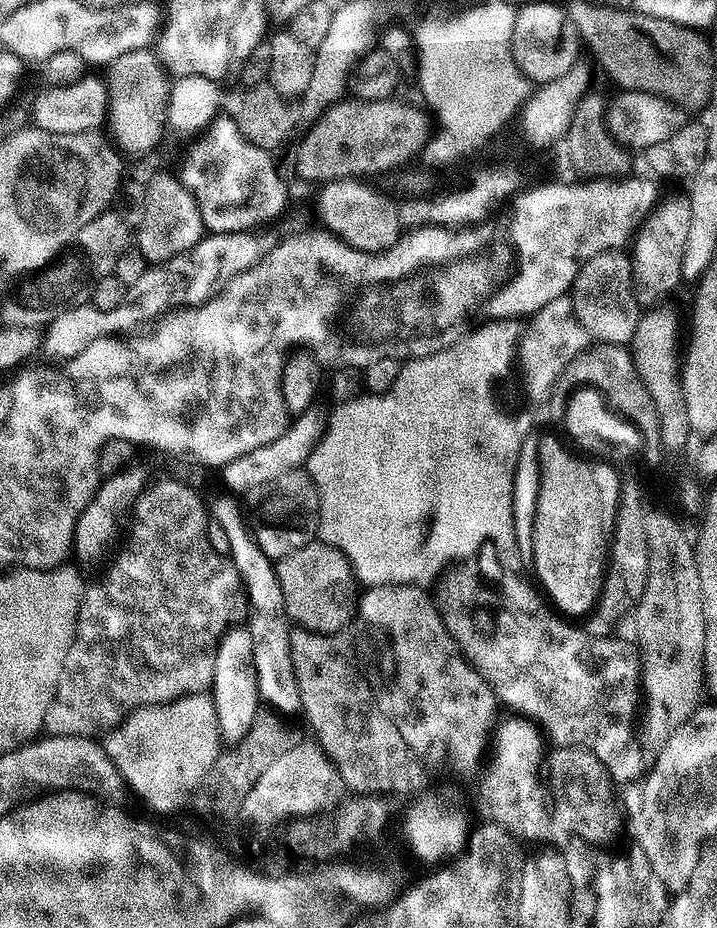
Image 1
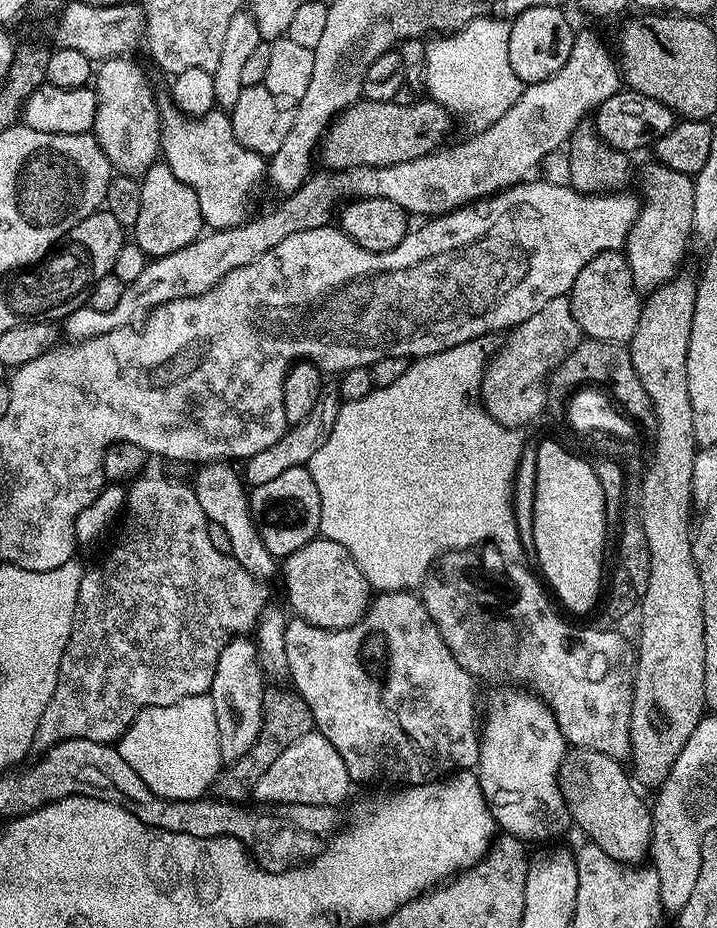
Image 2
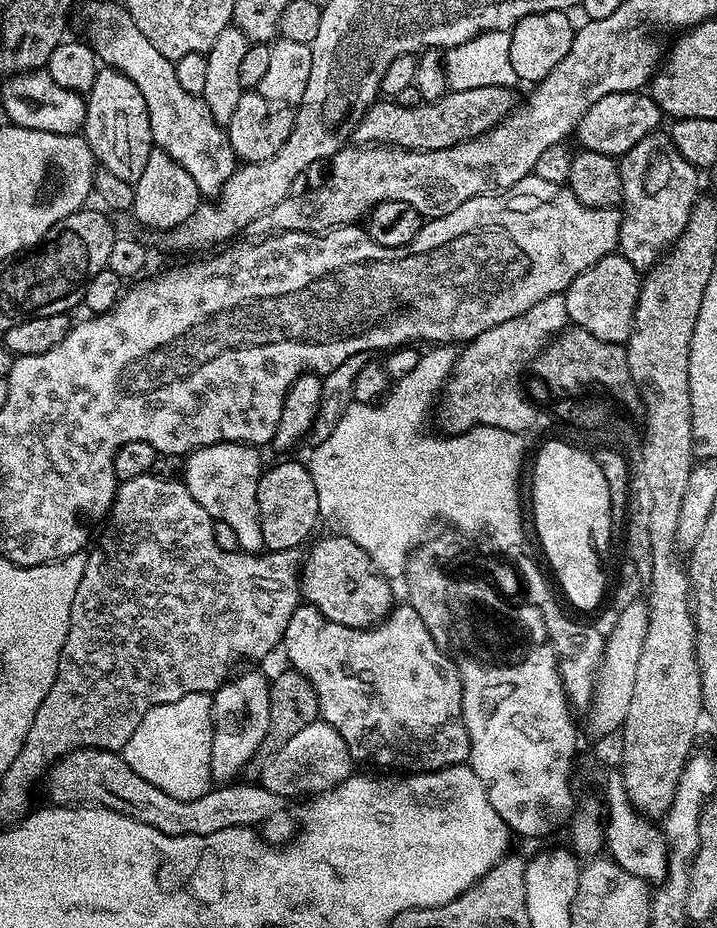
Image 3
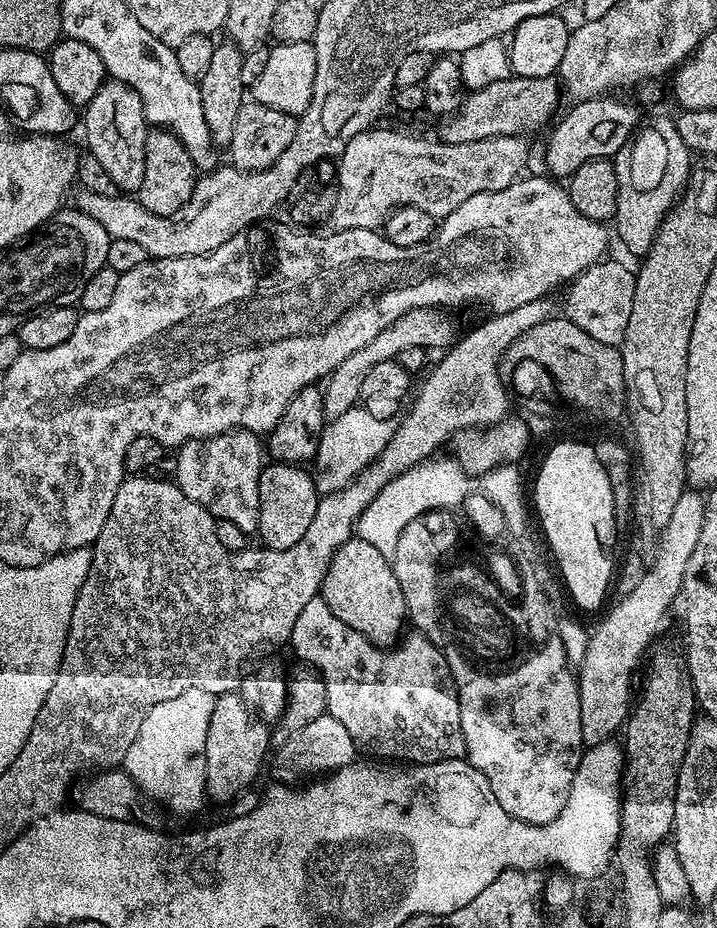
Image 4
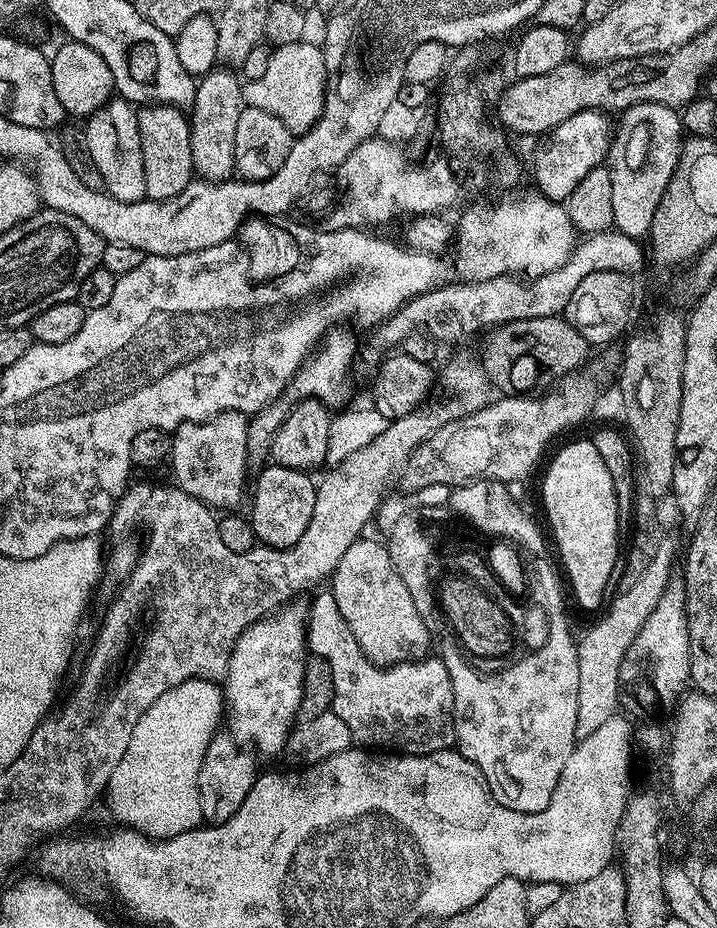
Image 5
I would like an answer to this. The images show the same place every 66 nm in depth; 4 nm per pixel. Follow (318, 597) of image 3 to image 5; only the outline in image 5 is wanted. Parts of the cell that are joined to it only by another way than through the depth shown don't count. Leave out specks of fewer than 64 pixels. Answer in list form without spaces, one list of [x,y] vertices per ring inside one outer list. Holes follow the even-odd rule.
[[[361,538],[355,540],[342,554],[342,562],[333,570],[330,577],[330,590],[334,594],[334,602],[338,602],[338,611],[346,618],[346,626],[350,626],[350,634],[362,646],[362,654],[370,658],[370,662],[382,668],[391,669],[392,664],[404,664],[407,660],[419,662],[429,655],[428,624],[425,613],[414,606],[414,598],[410,598],[410,590],[406,590],[406,582],[402,582],[398,570],[394,570],[394,562],[390,562],[390,554],[383,543]]]

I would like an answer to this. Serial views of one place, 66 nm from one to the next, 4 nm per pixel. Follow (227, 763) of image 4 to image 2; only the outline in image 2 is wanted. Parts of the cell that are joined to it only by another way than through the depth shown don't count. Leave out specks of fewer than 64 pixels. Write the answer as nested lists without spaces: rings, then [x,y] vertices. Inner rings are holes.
[[[247,635],[231,637],[218,658],[210,693],[214,702],[214,718],[218,718],[221,761],[236,760],[256,741],[264,721],[264,681],[266,675],[260,665],[255,639]]]

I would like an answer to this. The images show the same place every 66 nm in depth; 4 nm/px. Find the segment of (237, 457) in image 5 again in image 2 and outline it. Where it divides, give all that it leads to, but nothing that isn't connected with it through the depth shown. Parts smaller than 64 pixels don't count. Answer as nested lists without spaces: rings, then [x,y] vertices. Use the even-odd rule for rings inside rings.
[[[228,462],[201,463],[197,467],[200,469],[197,470],[196,481],[194,481],[196,497],[209,521],[221,525],[227,531],[232,545],[231,555],[235,560],[258,580],[270,578],[275,570],[277,573],[277,561],[266,549],[266,544],[262,542],[261,535],[256,529],[252,510],[248,506],[249,489],[238,475],[237,469],[235,472],[231,466],[232,464]]]

